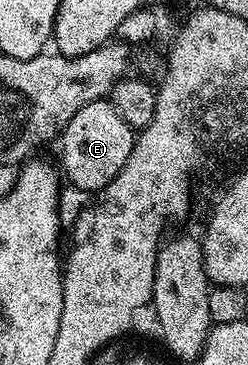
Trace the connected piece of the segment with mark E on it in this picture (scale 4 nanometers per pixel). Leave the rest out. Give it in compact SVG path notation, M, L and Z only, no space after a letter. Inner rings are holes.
M109 100L93 101L80 107L80 111L72 115L68 127L60 138L62 144L60 169L65 180L67 177L66 181L71 186L80 188L89 195L101 194L102 190L108 187L108 183L112 183L112 179L120 175L124 163L128 163L128 155L132 155L135 136L135 130L131 129L128 123L124 123L124 119Z

